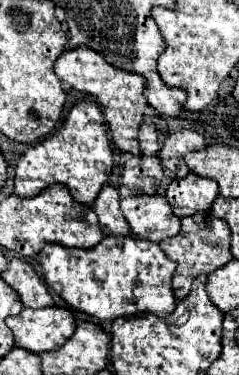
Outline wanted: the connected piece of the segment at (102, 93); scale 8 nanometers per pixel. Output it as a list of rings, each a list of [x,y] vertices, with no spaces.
[[[87,46],[65,50],[55,60],[55,74],[61,78],[61,82],[67,82],[67,86],[71,86],[73,90],[87,92],[97,98],[97,102],[103,106],[105,122],[111,130],[113,144],[119,150],[131,152],[135,156],[141,154],[137,132],[139,132],[139,126],[143,120],[143,110],[147,108],[147,100],[143,96],[143,90],[145,90],[143,76],[111,66],[109,62],[105,62],[105,58],[101,54],[95,54],[95,50],[91,50]]]

